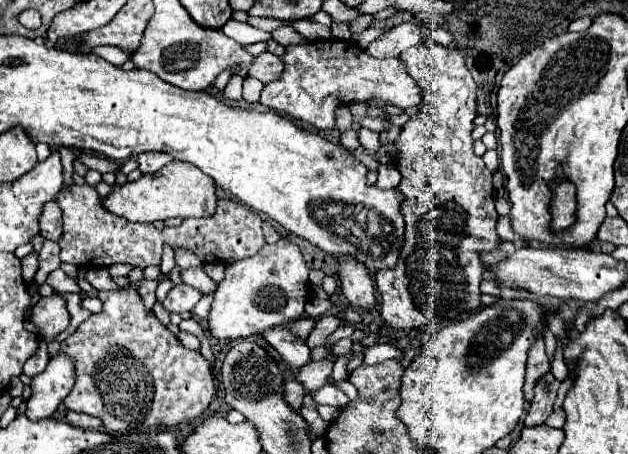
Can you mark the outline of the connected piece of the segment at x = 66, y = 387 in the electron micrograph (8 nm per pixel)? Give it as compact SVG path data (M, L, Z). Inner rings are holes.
M59 350L47 364L47 368L33 376L31 398L27 400L27 416L31 420L49 418L57 406L65 400L75 384L75 360Z

